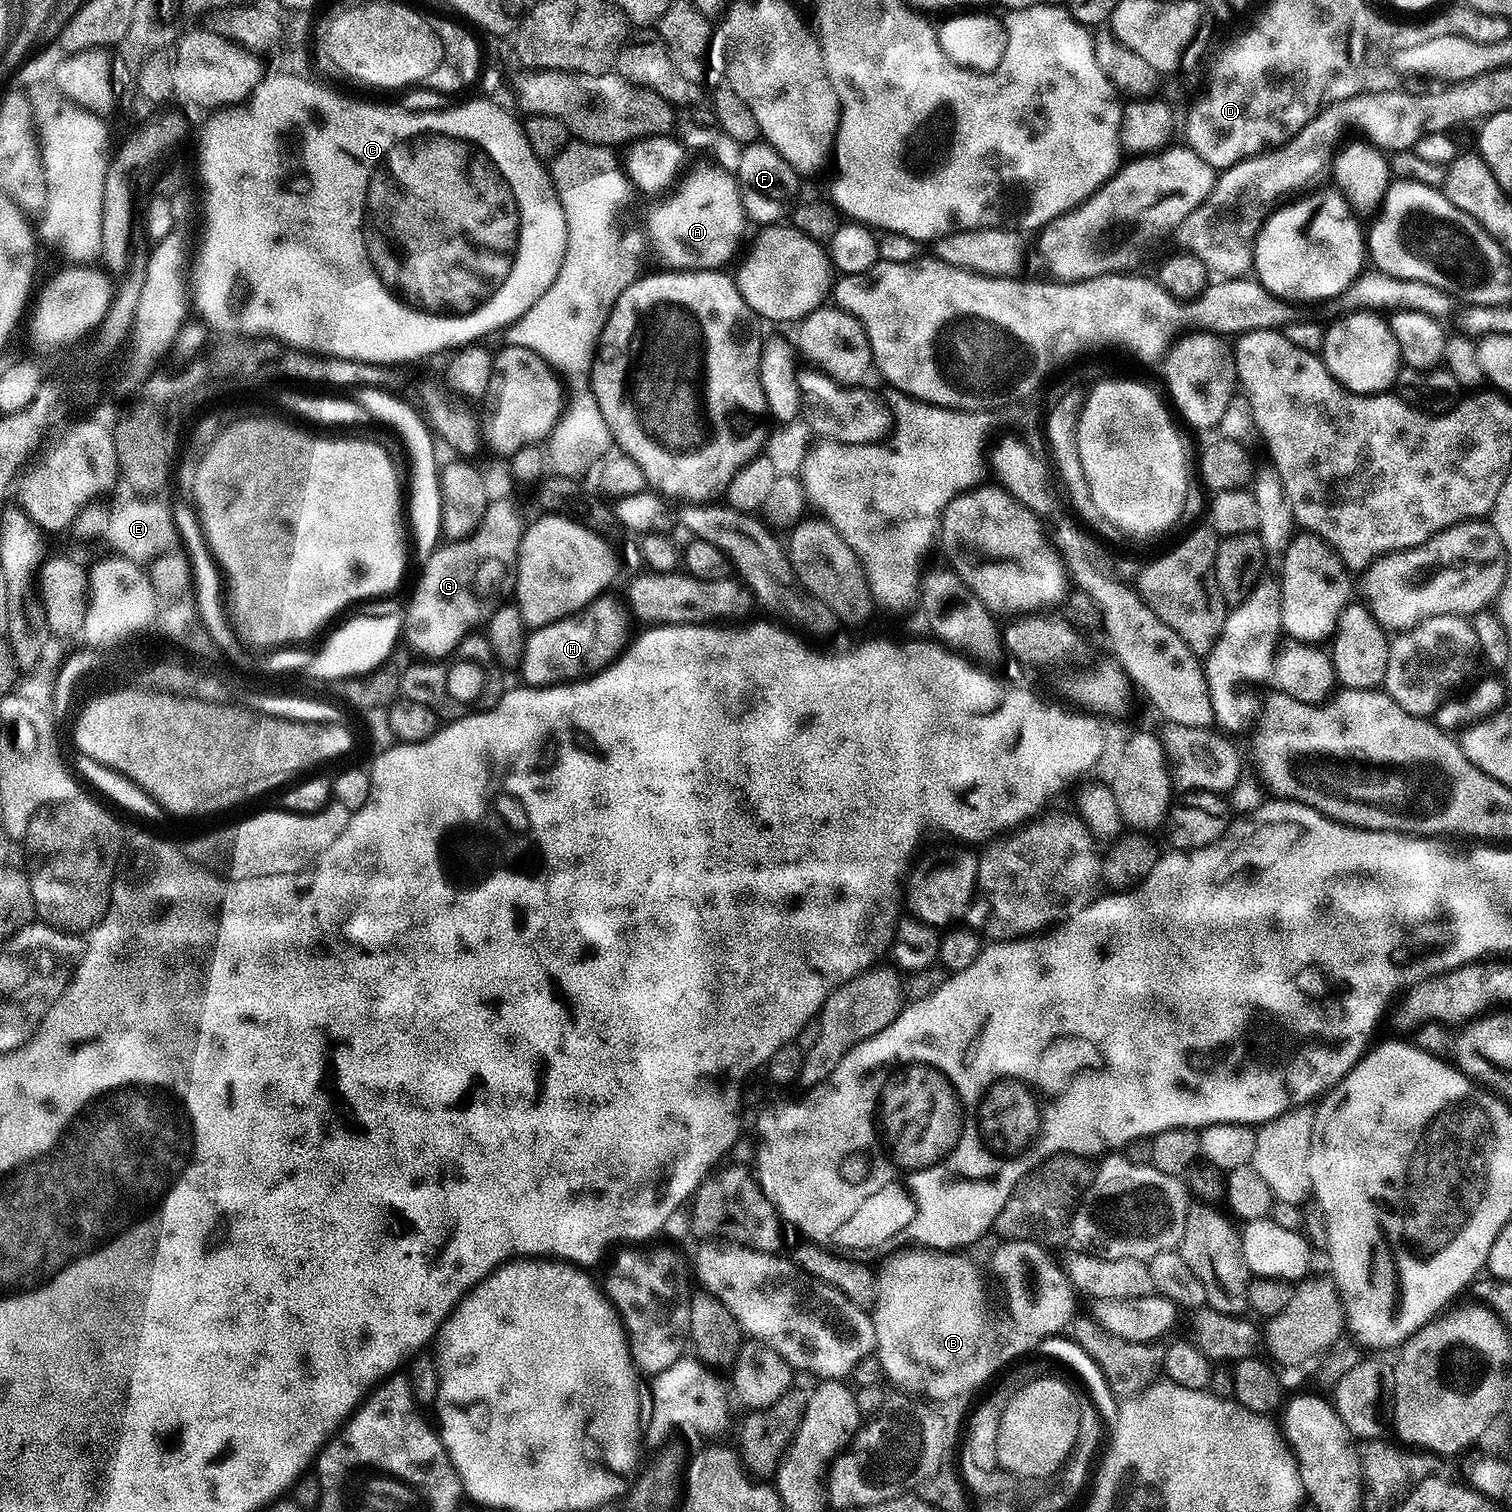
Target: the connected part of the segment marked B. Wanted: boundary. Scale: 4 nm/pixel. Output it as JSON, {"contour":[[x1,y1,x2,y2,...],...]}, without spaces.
{"contour":[[912,1246,907,1250,897,1250,883,1257,881,1264,884,1265,875,1269,876,1297,870,1309,874,1338,876,1339,874,1354,880,1360,880,1370,887,1381,898,1380,900,1384,904,1384,904,1387,929,1392,929,1395,938,1397,952,1397,967,1393,973,1385,980,1384,993,1368,997,1368,996,1332,992,1332,992,1324,988,1324,988,1312,984,1312,984,1297,990,1292,980,1292,981,1280,976,1280,976,1272,972,1272,972,1268,968,1268,968,1264,964,1264,965,1260,952,1260,953,1253,950,1250,933,1250,923,1246]]}

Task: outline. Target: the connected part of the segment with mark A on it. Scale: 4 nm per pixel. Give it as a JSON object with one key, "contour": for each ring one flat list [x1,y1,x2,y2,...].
{"contour":[[708,168,705,172,694,172,683,179,676,193,668,203,660,204,648,216,650,240,656,243,660,256,672,270,702,272,720,270,732,260,736,247,740,244,740,234,746,225,744,207,740,201,740,185,731,171,723,172,720,168]]}

